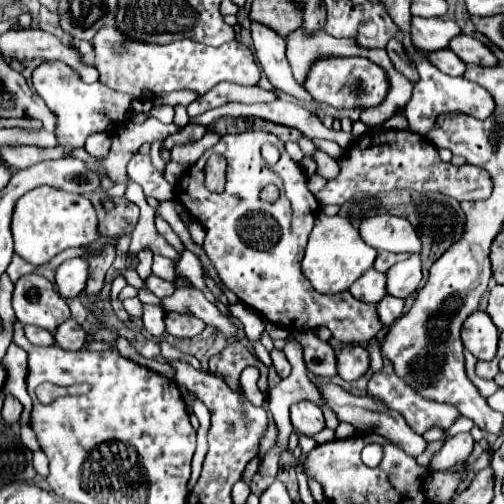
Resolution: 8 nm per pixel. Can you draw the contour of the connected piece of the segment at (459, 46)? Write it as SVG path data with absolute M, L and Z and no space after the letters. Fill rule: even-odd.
M456 35L456 39L452 39L452 43L448 45L466 65L496 65L496 57L492 55L492 51L478 39L472 39L468 35Z

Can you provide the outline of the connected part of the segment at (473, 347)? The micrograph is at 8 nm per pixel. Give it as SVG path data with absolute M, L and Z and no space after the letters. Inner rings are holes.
M474 311L462 325L462 343L464 347L482 361L492 361L496 357L498 329L488 317L488 313Z

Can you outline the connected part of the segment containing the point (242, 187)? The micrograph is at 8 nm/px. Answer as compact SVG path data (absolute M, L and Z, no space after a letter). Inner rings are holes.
M266 131L224 135L182 175L180 183L176 183L176 197L190 217L206 229L202 247L218 277L242 303L260 311L268 321L294 331L312 331L324 325L338 341L364 345L382 329L374 303L360 303L348 291L340 295L320 295L302 275L300 261L320 203L308 191L302 167L290 159L284 143L276 135ZM264 143L276 145L282 153L280 161L272 167L268 167L260 155ZM210 153L220 153L228 159L230 171L226 173L226 189L222 193L212 193L202 185L204 163ZM270 183L280 189L280 197L274 203L258 197Z

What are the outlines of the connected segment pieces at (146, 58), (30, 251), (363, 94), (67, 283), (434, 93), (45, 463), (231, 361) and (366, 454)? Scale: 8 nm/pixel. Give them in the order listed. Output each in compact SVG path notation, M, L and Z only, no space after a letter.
M116 27L100 29L94 37L96 69L100 73L100 83L112 87L114 91L124 91L140 97L154 97L168 91L196 91L198 97L206 95L212 87L222 81L238 85L256 85L260 79L260 67L254 61L252 51L238 43L224 43L222 47L208 47L194 43L190 39L176 41L170 45L148 45L126 39Z
M38 187L16 201L12 215L12 235L16 253L32 265L42 265L68 247L84 247L98 239L96 211L82 195L72 195L52 187Z
M328 55L312 63L304 79L304 89L314 97L314 101L332 105L336 109L366 109L378 105L384 99L388 91L388 79L381 67L364 57Z
M68 259L56 269L56 287L64 299L78 297L78 293L86 287L88 277L88 263L84 259Z
M420 53L416 57L416 67L418 67L418 73L420 73L420 81L414 85L414 95L404 109L404 115L406 115L412 131L416 131L418 135L426 135L434 127L436 117L442 115L442 113L460 111L460 113L466 113L466 115L476 117L476 119L488 119L492 115L494 99L478 83L472 83L464 77L448 77L448 75L440 73L434 65L430 65L426 61L424 53Z
M36 451L33 453L32 465L38 474L42 475L43 477L48 476L49 461L42 451Z
M238 341L236 343L230 343L222 353L210 357L210 371L218 371L218 373L224 373L226 375L226 383L232 387L232 389L238 389L238 377L242 373L244 367L248 365L254 365L260 369L260 381L258 381L258 387L266 393L268 391L268 367L256 359L244 345L240 345Z
M371 443L366 446L362 453L362 462L368 467L377 467L383 456L382 446L376 443Z

